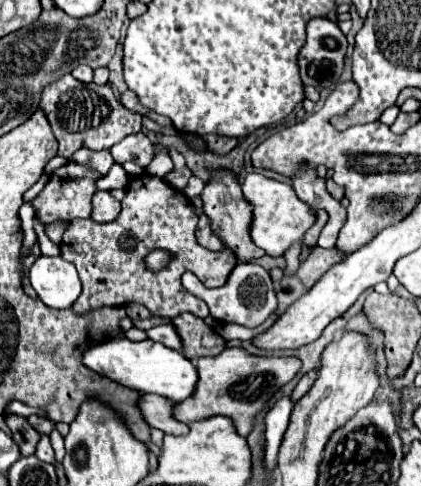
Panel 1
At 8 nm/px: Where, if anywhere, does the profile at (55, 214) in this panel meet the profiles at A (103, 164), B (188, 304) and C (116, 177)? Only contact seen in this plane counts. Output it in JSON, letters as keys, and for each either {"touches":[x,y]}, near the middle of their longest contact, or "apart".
{"A":{"touches":[86,166]},"B":{"touches":[79,217]},"C":{"touches":[95,184]}}

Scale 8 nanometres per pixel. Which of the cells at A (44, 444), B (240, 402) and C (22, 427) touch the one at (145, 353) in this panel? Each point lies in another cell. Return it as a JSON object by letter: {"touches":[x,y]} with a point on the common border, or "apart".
{"A":"apart","B":{"touches":[195,388]},"C":"apart"}

